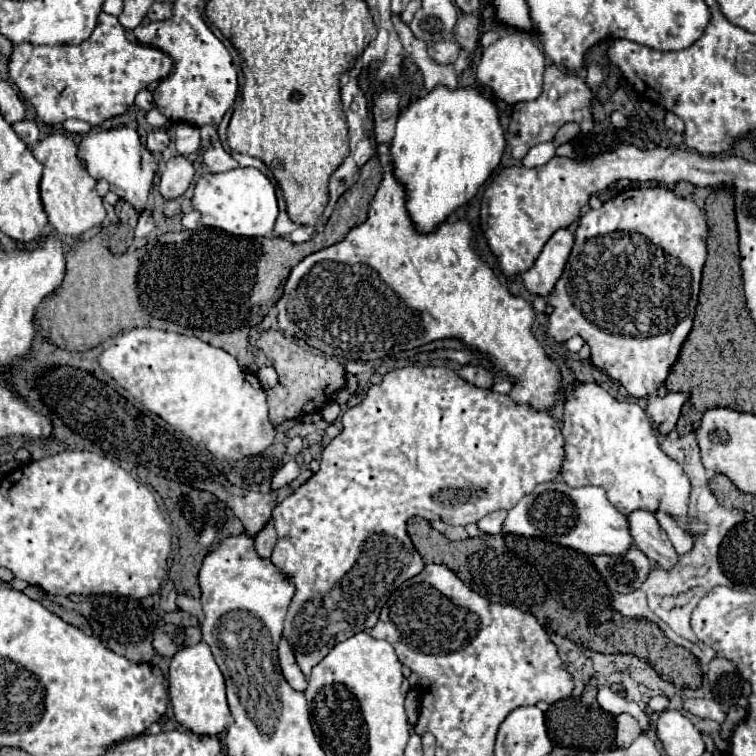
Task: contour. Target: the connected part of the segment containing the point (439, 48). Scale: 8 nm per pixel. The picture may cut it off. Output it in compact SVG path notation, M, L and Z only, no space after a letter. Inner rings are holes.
M448 40L436 42L434 46L428 48L428 54L438 64L452 64L460 54L460 44L458 42L448 42Z

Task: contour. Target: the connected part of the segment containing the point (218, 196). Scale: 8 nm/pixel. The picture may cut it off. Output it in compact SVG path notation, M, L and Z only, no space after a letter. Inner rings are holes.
M236 168L222 174L206 174L196 182L192 208L202 214L202 224L234 236L270 236L278 218L276 190L256 168Z

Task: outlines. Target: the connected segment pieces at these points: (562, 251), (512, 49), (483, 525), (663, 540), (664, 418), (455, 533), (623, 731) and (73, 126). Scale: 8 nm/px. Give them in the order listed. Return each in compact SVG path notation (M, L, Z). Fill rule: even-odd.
M562 228L546 242L544 250L536 258L534 266L520 274L524 286L532 296L548 296L554 290L554 284L558 282L566 260L570 256L574 244L574 236L570 230Z
M512 32L484 50L476 66L476 78L482 86L492 88L500 100L508 104L516 104L524 100L536 100L542 94L544 68L546 68L544 52L534 44L530 34Z
M494 510L490 514L486 514L480 522L478 522L478 528L486 534L500 534L502 532L502 524L506 520L506 514L508 510Z
M636 510L636 514L628 516L628 524L630 534L634 538L634 546L640 552L644 552L652 562L656 562L664 570L672 570L676 566L678 554L654 514Z
M668 392L664 396L652 396L648 398L648 406L646 412L650 416L650 420L658 426L660 434L668 434L680 416L680 408L686 402L688 394L684 392Z
M442 520L432 522L432 526L434 526L440 534L444 534L448 540L452 540L452 542L458 542L458 540L466 540L466 538L468 538L468 534L466 534L466 530L464 530L462 526L448 526L448 524L444 524Z
M622 713L616 716L616 745L619 748L628 748L638 736L642 734L638 722L630 714Z
M66 120L64 130L76 132L76 134L88 134L94 130L94 126L90 122L84 122L84 120Z

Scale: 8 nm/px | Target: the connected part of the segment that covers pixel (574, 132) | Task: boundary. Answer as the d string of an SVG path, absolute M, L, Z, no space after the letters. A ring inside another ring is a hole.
M571 122L563 125L556 136L554 137L553 144L556 147L568 142L580 133L580 127L577 123Z

